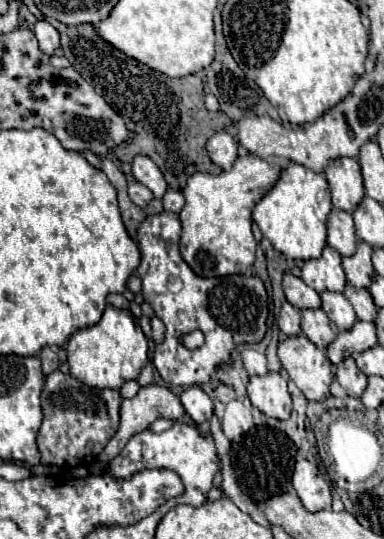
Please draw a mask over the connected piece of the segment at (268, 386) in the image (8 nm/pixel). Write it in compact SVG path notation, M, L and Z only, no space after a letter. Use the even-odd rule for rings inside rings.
M279 372L267 376L251 376L247 386L251 404L265 416L287 420L291 414L291 396L287 392L287 380Z

